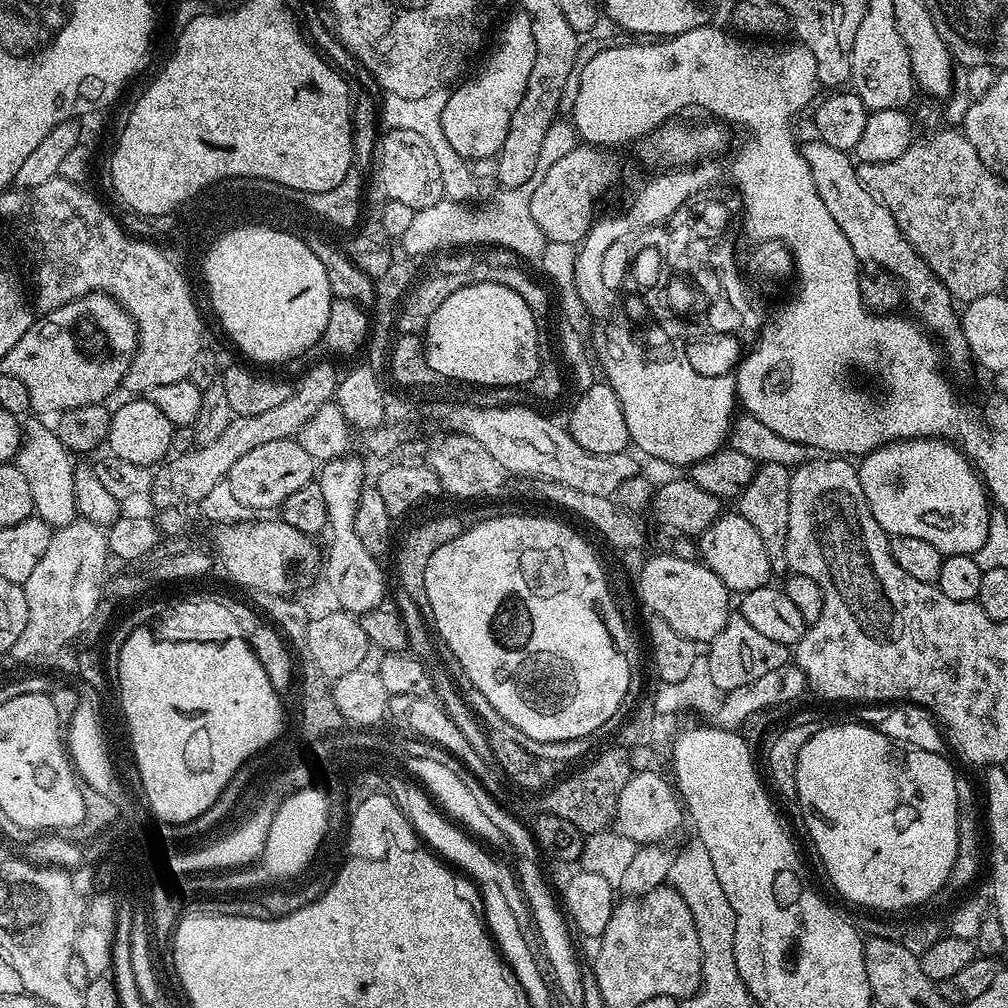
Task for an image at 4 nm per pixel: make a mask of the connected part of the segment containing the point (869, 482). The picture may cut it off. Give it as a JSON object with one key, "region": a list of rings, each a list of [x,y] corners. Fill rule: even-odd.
{"region":[[[917,438],[881,444],[859,461],[858,471],[871,519],[888,532],[884,534],[922,538],[944,556],[971,556],[983,548],[990,496],[972,461],[955,443]]]}

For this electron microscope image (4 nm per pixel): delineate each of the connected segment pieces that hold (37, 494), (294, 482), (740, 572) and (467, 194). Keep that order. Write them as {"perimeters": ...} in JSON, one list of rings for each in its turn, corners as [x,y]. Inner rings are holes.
{"perimeters":[[[[38,416],[27,417],[22,424],[20,449],[15,463],[30,482],[31,494],[34,497],[35,513],[53,529],[59,530],[70,525],[78,518],[76,508],[76,478],[75,465],[72,464],[71,453],[62,446],[55,429],[48,427]]],[[[293,438],[266,442],[263,446],[250,450],[250,454],[238,458],[238,462],[230,466],[227,482],[242,506],[252,508],[256,514],[264,514],[267,513],[264,512],[267,508],[279,509],[280,504],[286,502],[290,494],[294,494],[294,490],[313,483],[317,472],[317,461],[310,454],[306,454],[303,446]]],[[[739,514],[721,515],[706,531],[698,537],[698,554],[718,578],[728,587],[729,593],[743,594],[750,590],[758,590],[769,583],[772,576],[774,557],[769,552],[766,542],[762,542],[762,534],[746,522]]],[[[441,90],[431,92],[422,98],[398,98],[385,95],[382,100],[382,124],[385,129],[415,130],[421,138],[426,138],[430,150],[434,150],[434,158],[440,167],[440,191],[447,199],[461,202],[471,201],[476,192],[476,180],[472,177],[469,161],[450,146],[446,138],[446,130],[442,130],[442,114],[446,110],[449,93]]]]}

